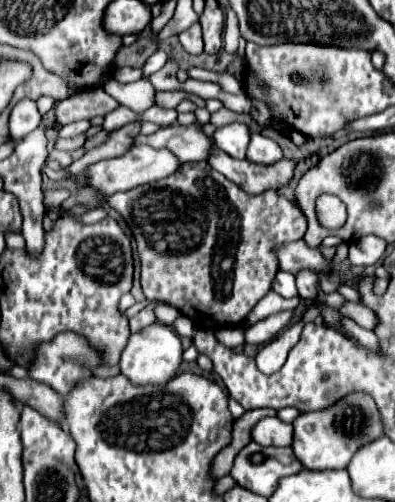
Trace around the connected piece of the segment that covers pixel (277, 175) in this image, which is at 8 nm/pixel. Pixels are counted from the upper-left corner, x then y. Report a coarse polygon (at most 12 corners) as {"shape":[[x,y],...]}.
{"shape":[[212,145],[208,165],[248,193],[284,187],[296,163],[256,165]]}

